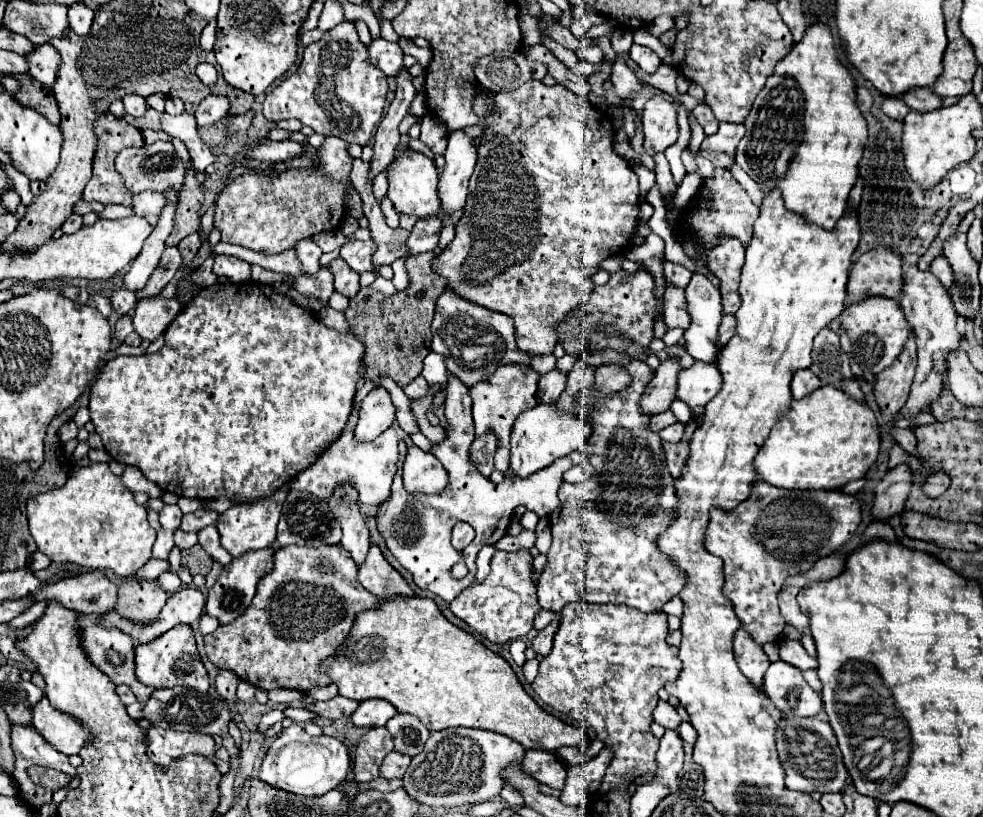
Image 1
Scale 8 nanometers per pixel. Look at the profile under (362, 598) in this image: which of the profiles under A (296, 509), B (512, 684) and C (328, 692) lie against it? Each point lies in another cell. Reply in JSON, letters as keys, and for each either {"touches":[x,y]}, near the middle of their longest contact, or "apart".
{"A":{"touches":[307,545]},"B":{"touches":[342,641]},"C":{"touches":[317,686]}}

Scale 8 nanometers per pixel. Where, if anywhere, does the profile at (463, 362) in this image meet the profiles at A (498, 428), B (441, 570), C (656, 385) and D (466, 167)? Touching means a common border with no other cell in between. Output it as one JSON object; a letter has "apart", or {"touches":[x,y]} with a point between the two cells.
{"A":{"touches":[496,369]},"B":{"touches":[460,380]},"C":"apart","D":"apart"}

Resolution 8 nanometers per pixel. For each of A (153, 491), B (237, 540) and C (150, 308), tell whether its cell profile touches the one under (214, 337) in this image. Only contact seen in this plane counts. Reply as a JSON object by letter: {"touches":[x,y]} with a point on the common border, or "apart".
{"A":{"touches":[145,477]},"B":{"touches":[261,499]},"C":{"touches":[172,319]}}

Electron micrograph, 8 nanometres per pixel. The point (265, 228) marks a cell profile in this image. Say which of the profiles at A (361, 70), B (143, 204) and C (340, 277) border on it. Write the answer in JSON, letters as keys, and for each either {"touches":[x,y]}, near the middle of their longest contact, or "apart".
{"A":{"touches":[339,137]},"B":"apart","C":"apart"}

